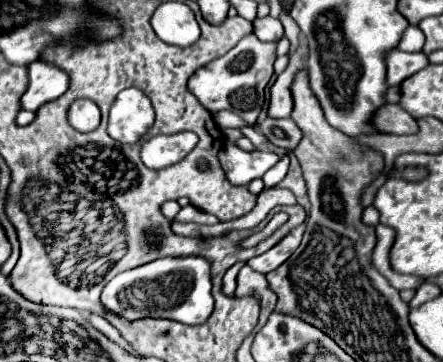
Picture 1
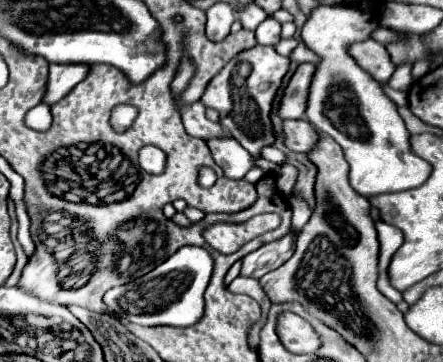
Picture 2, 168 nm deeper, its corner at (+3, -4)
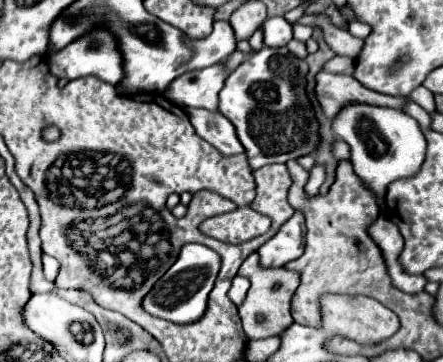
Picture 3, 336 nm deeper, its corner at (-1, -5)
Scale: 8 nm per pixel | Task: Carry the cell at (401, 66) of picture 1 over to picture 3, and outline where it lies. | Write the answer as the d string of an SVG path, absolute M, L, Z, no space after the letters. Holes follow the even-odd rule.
M323 13L317 15L303 15L301 17L303 25L311 25L311 27L319 27L325 35L327 45L337 53L337 55L347 55L351 59L355 59L363 47L363 39L353 37L347 29L341 29L337 25L331 23L331 19Z

